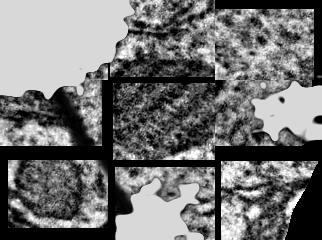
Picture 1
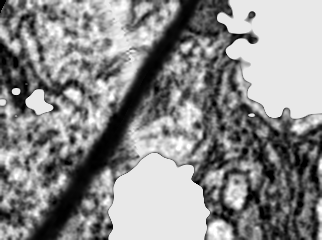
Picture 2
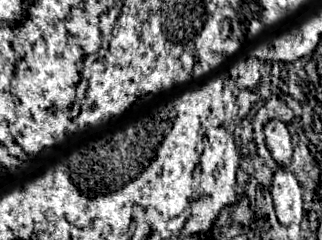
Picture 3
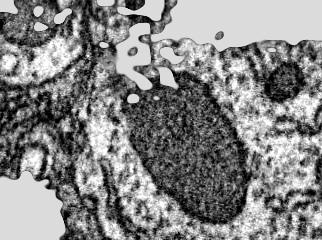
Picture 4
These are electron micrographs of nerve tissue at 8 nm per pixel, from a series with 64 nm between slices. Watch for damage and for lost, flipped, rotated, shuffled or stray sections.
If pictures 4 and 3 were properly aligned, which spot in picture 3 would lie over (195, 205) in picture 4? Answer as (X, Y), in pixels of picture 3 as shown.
(116, 187)

